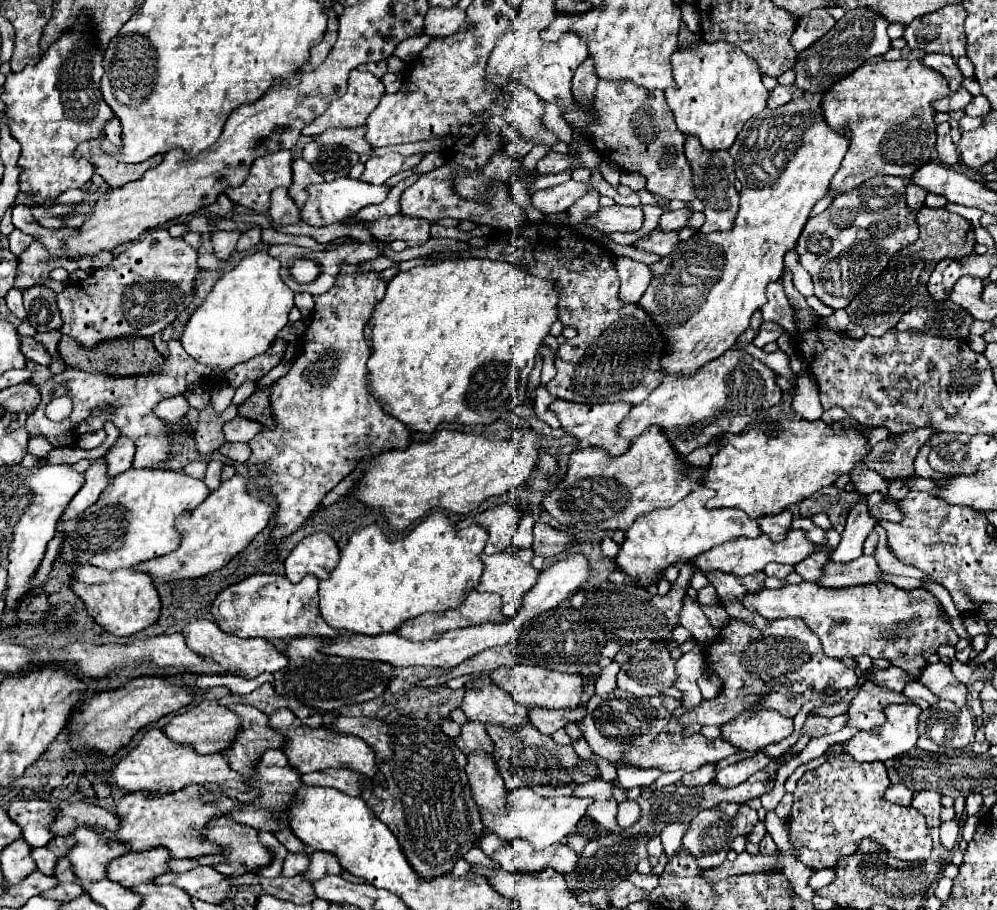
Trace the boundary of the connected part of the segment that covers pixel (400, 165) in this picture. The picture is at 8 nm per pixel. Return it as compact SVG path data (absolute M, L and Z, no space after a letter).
M389 152L381 158L369 158L367 164L365 164L365 172L361 174L361 180L369 182L369 184L383 184L393 174L415 168L421 162L423 156L425 156L425 152L417 152L417 154L411 154L411 156Z

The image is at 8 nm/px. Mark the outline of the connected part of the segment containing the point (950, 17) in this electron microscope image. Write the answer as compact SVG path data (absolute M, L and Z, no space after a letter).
M945 6L943 10L925 14L911 22L903 34L909 48L921 48L925 52L943 52L951 56L965 54L965 8Z

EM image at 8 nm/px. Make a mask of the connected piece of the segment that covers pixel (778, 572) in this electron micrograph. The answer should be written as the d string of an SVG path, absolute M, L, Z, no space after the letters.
M771 562L765 566L763 570L767 576L775 576L775 578L785 578L787 574L793 572L793 566L783 566L783 564L777 564L777 562Z

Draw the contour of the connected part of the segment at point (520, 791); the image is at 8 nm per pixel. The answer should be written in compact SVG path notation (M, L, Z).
M517 788L507 792L507 814L491 814L489 810L481 812L481 822L501 840L511 842L515 838L529 842L535 850L543 850L565 836L569 836L579 820L585 816L587 806L591 804L589 798L575 798L575 796L561 796L561 798L543 798L537 796L531 788Z

